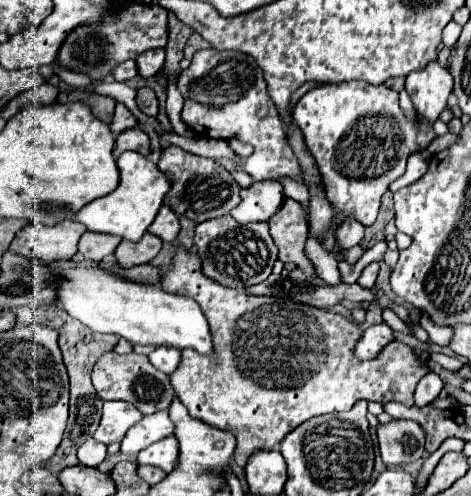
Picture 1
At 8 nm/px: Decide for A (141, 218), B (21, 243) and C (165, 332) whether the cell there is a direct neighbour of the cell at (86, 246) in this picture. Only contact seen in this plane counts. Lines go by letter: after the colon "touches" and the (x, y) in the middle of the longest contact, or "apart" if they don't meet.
A: touches (106, 233)
B: touches (78, 243)
C: touches (88, 262)

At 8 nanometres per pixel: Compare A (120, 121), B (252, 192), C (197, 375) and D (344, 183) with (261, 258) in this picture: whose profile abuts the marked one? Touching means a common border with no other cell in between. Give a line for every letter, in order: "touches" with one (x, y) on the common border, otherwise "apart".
A: apart
B: touches (246, 222)
C: touches (210, 278)
D: apart

